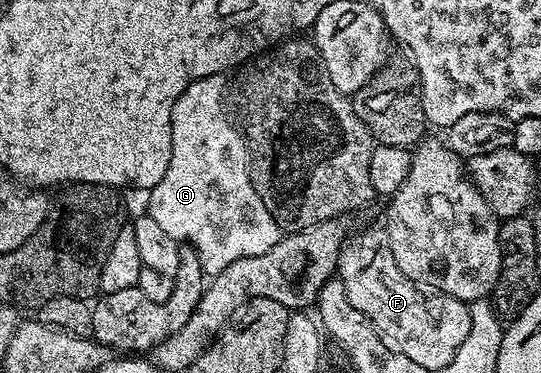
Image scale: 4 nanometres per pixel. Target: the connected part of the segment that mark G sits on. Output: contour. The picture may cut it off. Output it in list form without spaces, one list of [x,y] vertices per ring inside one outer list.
[[[216,76],[191,82],[189,88],[185,88],[185,92],[177,100],[177,104],[173,108],[173,116],[171,117],[171,155],[169,156],[169,168],[165,168],[165,176],[161,176],[158,184],[151,187],[149,191],[151,199],[147,202],[146,210],[149,217],[157,220],[157,224],[161,224],[161,228],[165,228],[165,232],[169,232],[169,236],[173,236],[180,243],[191,243],[197,252],[197,256],[200,257],[204,275],[207,276],[220,274],[225,268],[229,268],[229,264],[233,264],[235,260],[241,260],[247,256],[261,256],[261,252],[269,252],[269,248],[273,248],[273,244],[277,244],[281,237],[277,220],[273,220],[269,208],[265,208],[261,196],[257,196],[255,186],[251,182],[251,168],[247,164],[247,143],[243,141],[243,136],[238,125],[232,121],[229,114],[229,119],[227,119],[227,114],[223,111],[223,102],[225,106],[223,80],[222,77]]]

